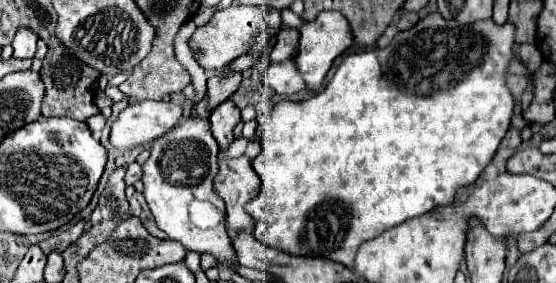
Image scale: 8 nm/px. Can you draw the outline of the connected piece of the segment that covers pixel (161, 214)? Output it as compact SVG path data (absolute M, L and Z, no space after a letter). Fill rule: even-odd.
M185 119L179 127L165 133L161 139L153 141L151 157L143 165L143 183L145 183L145 199L149 209L157 221L157 227L183 243L189 251L209 253L213 255L221 267L233 267L237 263L237 255L227 235L227 227L219 223L215 229L199 229L189 221L189 205L193 199L209 201L217 205L221 213L225 213L223 201L213 191L213 179L219 171L219 145L211 135L211 123L207 119Z

